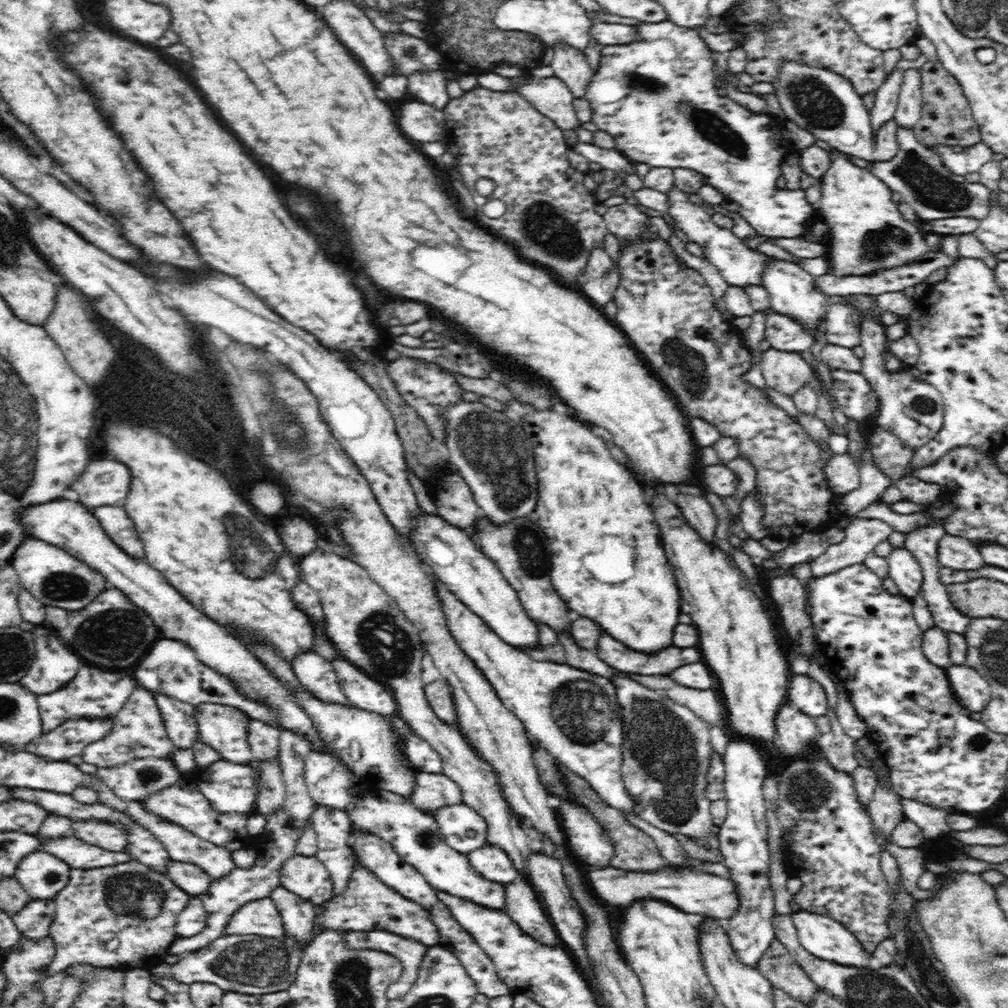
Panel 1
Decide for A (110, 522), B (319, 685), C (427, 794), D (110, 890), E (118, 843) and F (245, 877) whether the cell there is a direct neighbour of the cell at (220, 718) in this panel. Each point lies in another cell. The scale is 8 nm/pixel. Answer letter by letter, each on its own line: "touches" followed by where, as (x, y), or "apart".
A: apart
B: apart
C: apart
D: apart
E: apart
F: apart

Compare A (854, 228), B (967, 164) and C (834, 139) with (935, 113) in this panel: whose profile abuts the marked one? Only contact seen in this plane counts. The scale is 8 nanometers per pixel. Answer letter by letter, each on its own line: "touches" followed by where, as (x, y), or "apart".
A: apart
B: touches (940, 144)
C: apart

